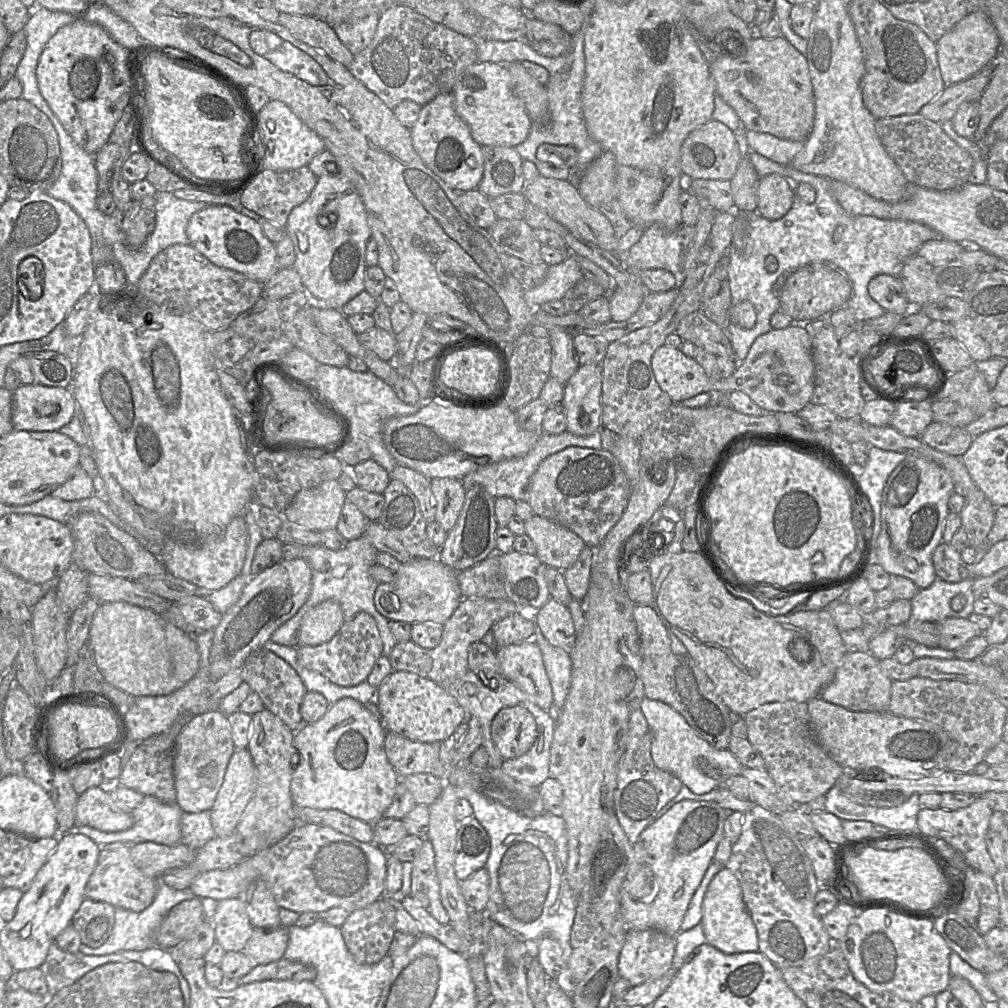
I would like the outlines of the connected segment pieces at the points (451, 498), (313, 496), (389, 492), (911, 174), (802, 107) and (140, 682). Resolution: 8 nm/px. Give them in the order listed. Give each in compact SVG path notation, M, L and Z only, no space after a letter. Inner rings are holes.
M433 478L430 487L436 505L436 521L448 532L456 523L465 500L466 490L460 479Z
M329 480L298 492L283 513L290 521L313 531L335 529L346 502L337 480Z
M391 479L384 492L385 503L378 521L403 544L414 558L437 558L440 549L427 537L418 500L400 481Z
M917 113L876 119L875 130L882 146L910 184L930 190L947 191L969 182L973 159L945 133L940 124Z
M725 30L723 35L732 37L734 43L739 40L739 45L736 46L737 49L734 49L734 55L730 55L728 52L732 48L722 49L727 56L716 53L716 58L709 62L716 94L735 111L744 130L769 133L779 139L789 141L805 142L813 131L815 120L814 91L806 55L801 54L782 35L774 39L764 39L756 35L749 43L745 43L745 55L735 59L731 56L735 56L741 51L743 37L732 30Z
M125 602L101 603L90 627L88 645L104 679L134 697L171 694L200 668L200 653L192 635L150 609Z

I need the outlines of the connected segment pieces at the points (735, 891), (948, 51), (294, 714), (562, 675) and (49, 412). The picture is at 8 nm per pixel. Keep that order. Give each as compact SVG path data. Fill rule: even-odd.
M724 867L709 883L702 903L702 919L706 943L725 954L759 951L756 927L743 901L738 879Z
M974 9L937 42L937 59L945 87L963 82L991 65L1000 48L1000 38L986 12Z
M258 649L245 660L242 677L252 691L260 696L265 708L278 716L292 731L304 724L300 705L307 689L298 673L282 658L267 649Z
M532 606L519 607L523 616L531 617L535 622L535 632L532 640L538 645L546 673L548 675L553 696L552 712L557 713L564 705L571 684L572 661L569 653L551 645L543 636L536 623L536 608Z
M22 384L13 393L13 430L58 431L74 417L74 409L75 398L66 388Z

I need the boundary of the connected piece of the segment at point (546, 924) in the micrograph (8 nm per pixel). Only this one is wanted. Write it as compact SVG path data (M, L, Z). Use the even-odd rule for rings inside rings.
M470 787L456 788L456 791L459 798L464 798L471 804L473 817L483 826L490 837L491 848L485 865L490 877L489 899L485 910L480 912L485 912L490 919L531 945L541 937L548 935L554 938L564 950L569 948L577 899L566 880L568 845L563 818L549 813L535 818L526 817L483 796Z

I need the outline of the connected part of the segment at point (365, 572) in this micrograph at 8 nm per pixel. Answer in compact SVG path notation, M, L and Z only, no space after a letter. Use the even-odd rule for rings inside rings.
M365 534L348 541L344 549L337 551L330 550L323 545L302 546L300 557L308 563L312 570L310 595L298 612L275 630L270 639L274 643L297 648L298 631L304 615L326 600L335 600L341 607L345 621L352 619L359 612L366 612L375 619L383 643L383 655L388 657L397 642L390 631L389 619L381 615L374 604L374 594L379 583L370 575L369 569L377 564L377 553L378 550ZM325 562L328 563L326 570Z

